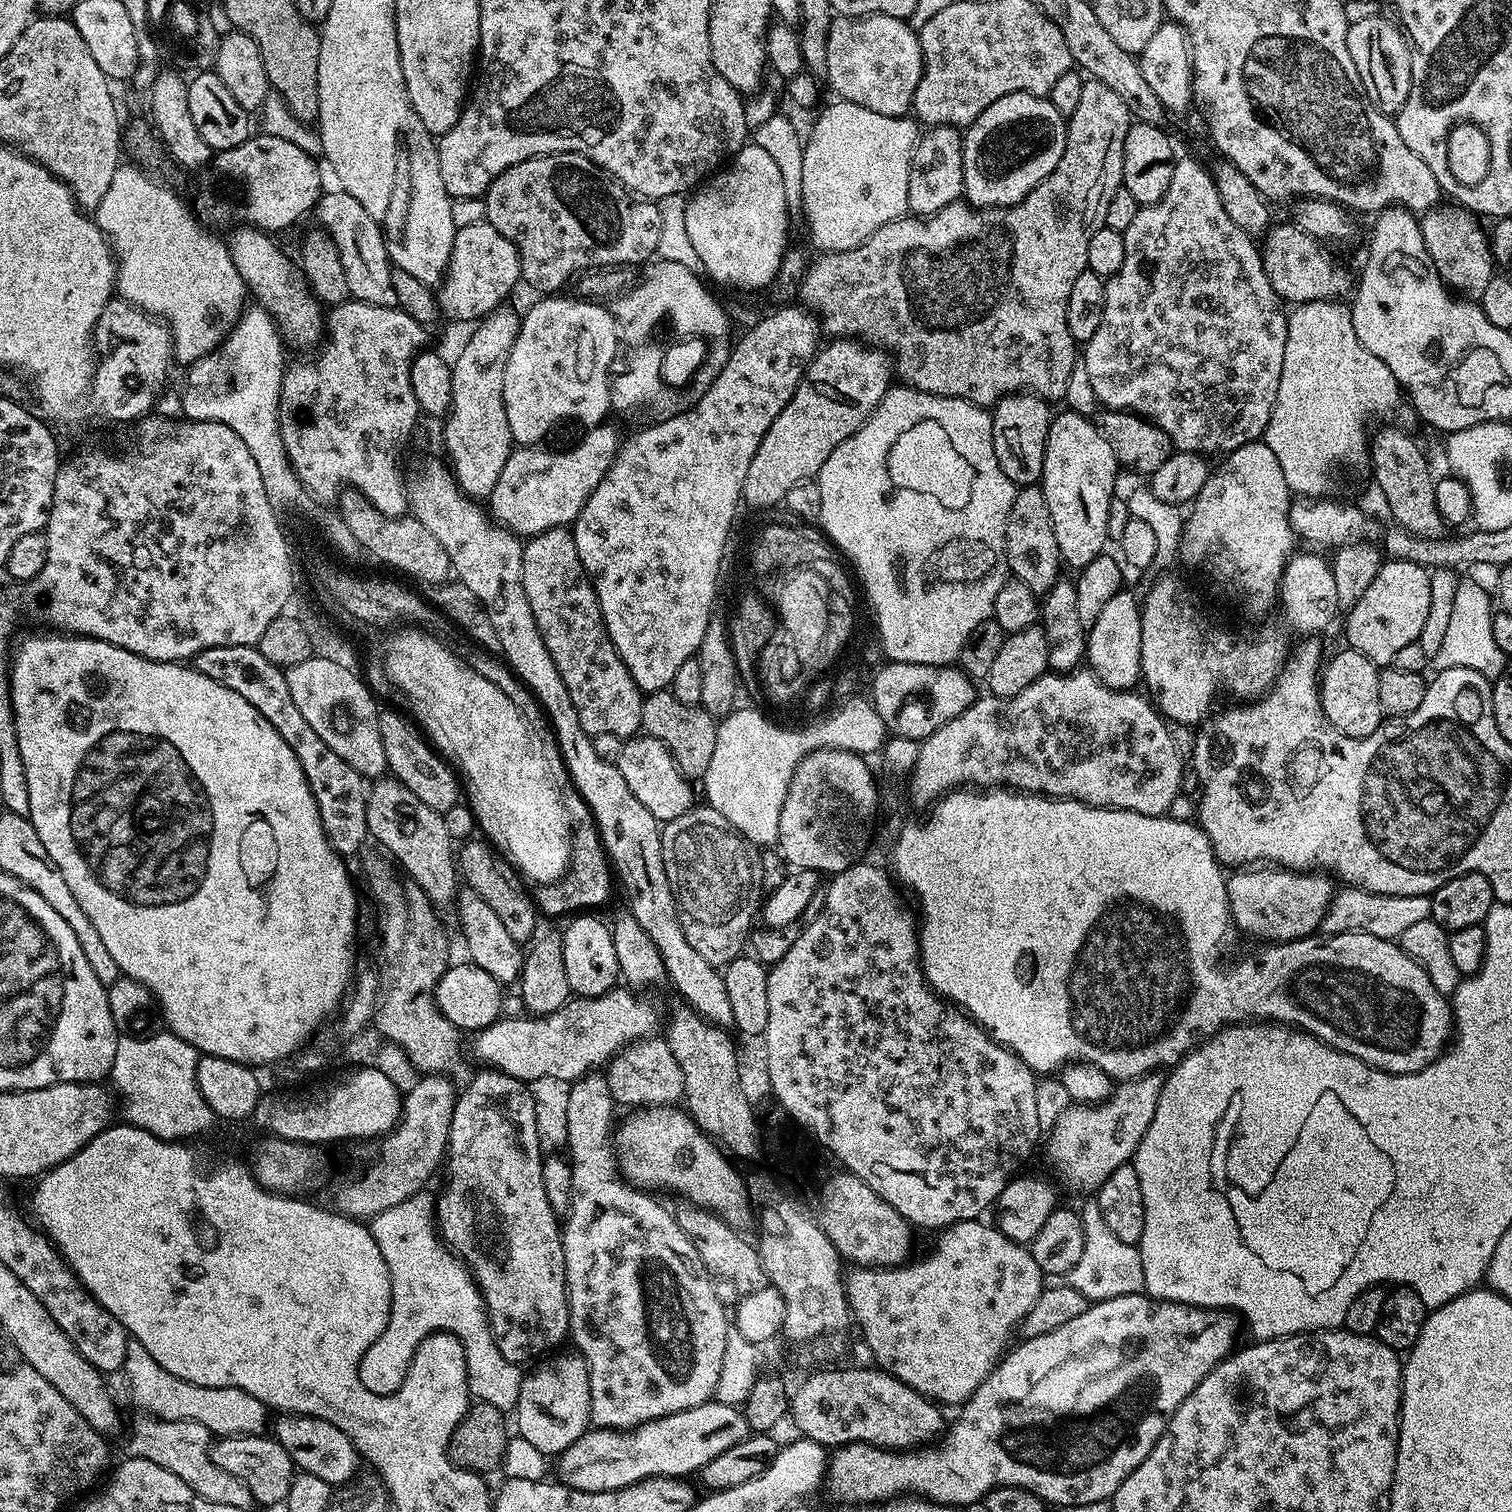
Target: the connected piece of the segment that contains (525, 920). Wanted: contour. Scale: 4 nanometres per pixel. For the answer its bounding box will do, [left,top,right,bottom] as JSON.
[459,839,538,946]

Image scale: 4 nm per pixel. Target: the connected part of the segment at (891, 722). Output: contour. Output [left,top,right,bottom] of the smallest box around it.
[872,662,978,742]

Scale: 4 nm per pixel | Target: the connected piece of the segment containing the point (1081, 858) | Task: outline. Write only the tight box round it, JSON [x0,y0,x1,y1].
[890,787,1454,1082]

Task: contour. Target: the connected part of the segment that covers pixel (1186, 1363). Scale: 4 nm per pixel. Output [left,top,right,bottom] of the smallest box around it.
[826,1294,1242,1510]

